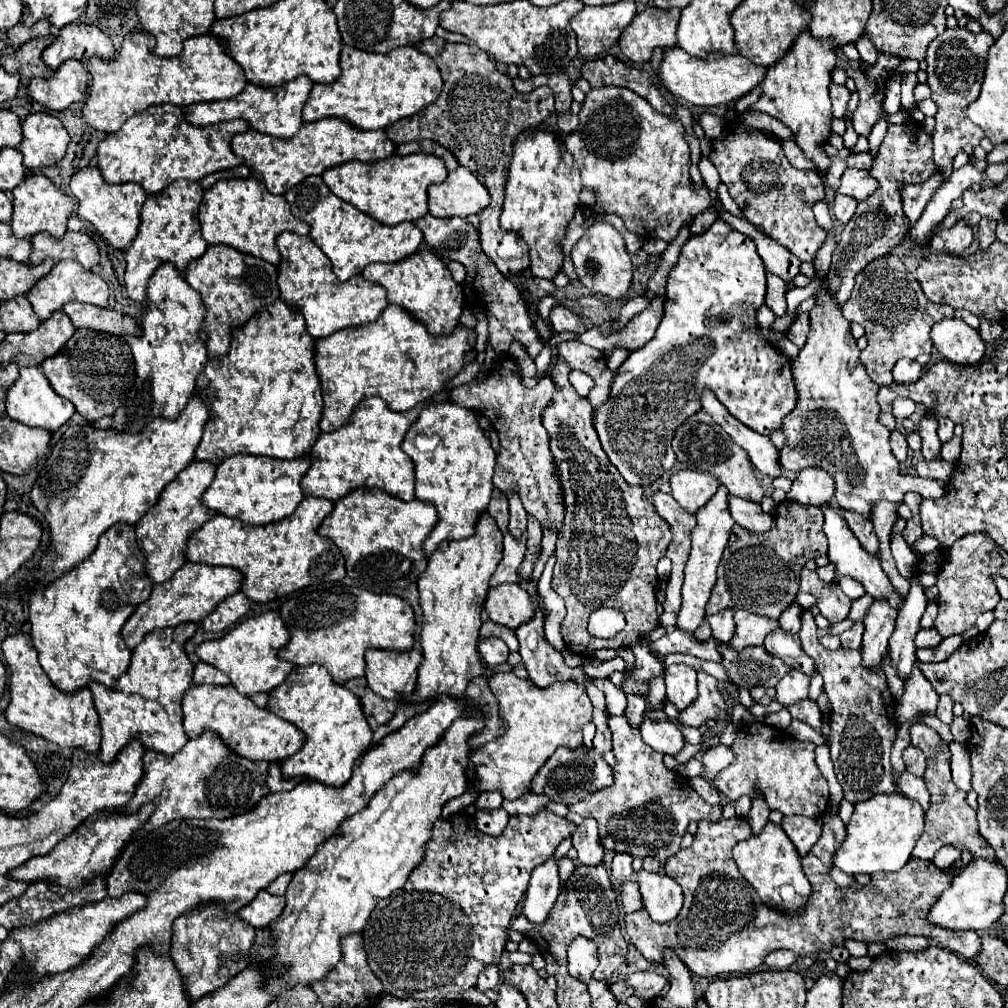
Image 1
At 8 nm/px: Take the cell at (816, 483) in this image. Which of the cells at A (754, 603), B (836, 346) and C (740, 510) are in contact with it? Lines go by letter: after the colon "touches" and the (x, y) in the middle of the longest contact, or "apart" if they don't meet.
A: touches (802, 503)
B: touches (824, 470)
C: apart

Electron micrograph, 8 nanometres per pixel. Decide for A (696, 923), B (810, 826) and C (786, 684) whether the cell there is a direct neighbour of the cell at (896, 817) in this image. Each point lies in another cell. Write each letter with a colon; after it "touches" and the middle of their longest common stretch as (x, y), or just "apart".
A: touches (841, 845)
B: apart
C: apart

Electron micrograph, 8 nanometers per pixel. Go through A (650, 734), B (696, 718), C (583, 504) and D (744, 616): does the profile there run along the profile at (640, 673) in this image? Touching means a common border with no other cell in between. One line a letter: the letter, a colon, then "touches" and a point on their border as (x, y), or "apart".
A: apart
B: apart
C: touches (637, 642)
D: apart

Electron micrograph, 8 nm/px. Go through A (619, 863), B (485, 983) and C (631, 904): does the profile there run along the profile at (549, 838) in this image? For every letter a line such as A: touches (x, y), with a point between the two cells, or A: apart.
A: apart
B: touches (482, 970)
C: apart

